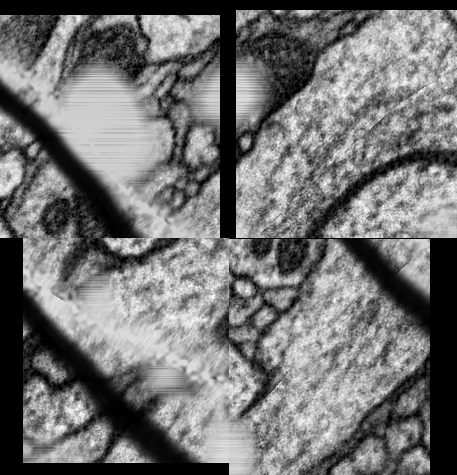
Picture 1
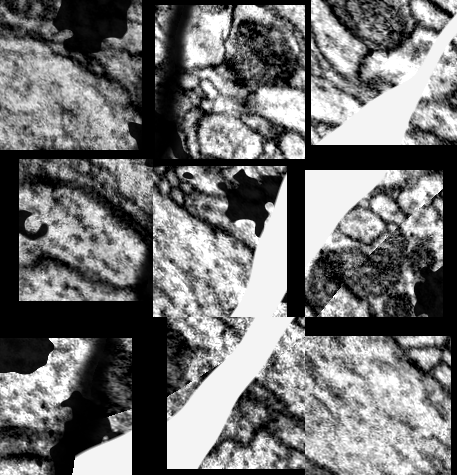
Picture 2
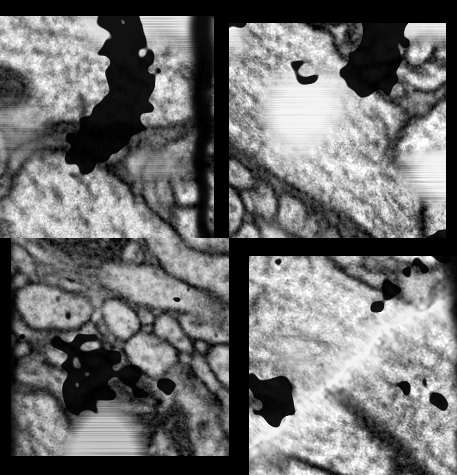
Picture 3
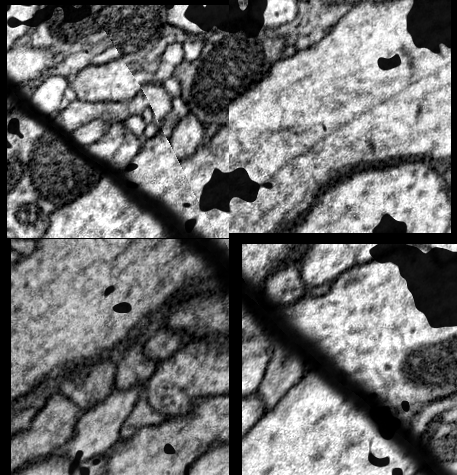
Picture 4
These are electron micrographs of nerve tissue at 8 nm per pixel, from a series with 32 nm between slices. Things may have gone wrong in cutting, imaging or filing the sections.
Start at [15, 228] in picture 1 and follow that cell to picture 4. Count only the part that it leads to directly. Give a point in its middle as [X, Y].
[26, 172]

